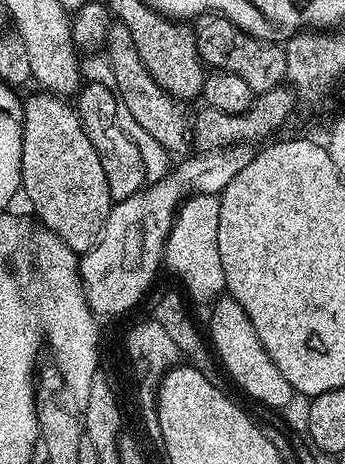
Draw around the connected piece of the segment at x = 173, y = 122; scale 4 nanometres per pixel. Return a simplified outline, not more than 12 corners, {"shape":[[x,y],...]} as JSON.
{"shape":[[110,23],[103,52],[118,101],[170,154],[194,143],[188,107]]}

